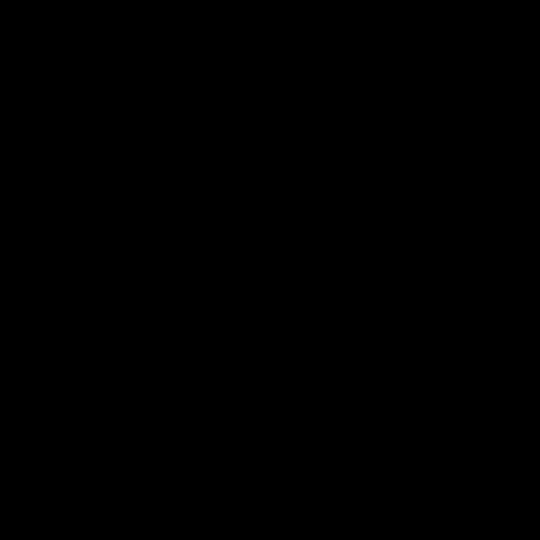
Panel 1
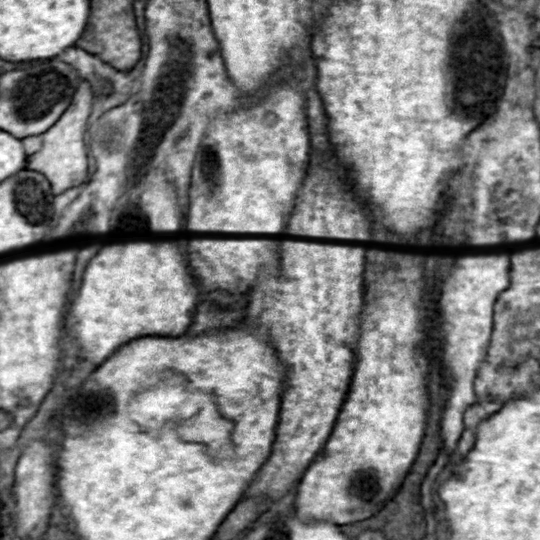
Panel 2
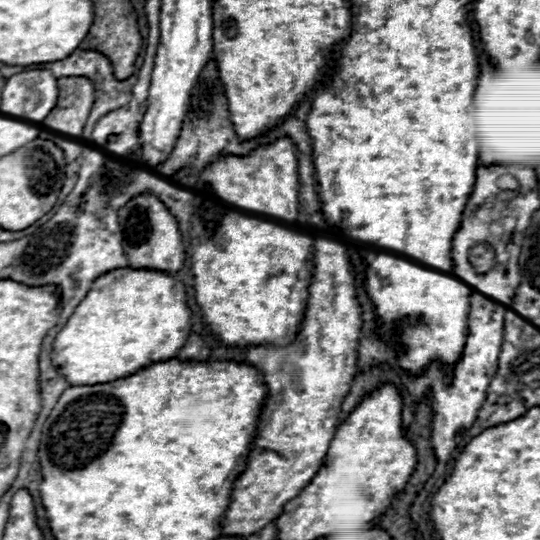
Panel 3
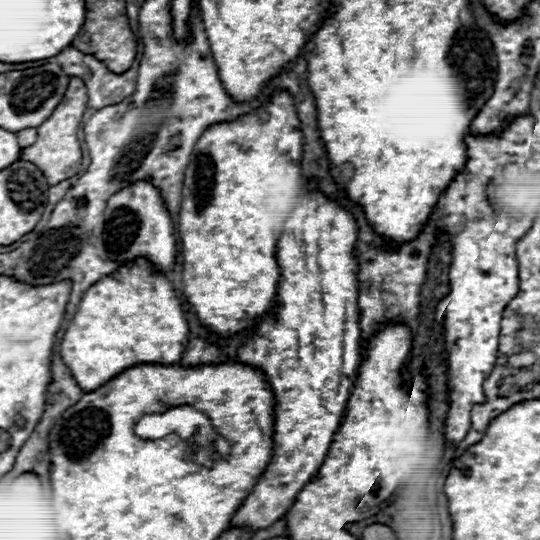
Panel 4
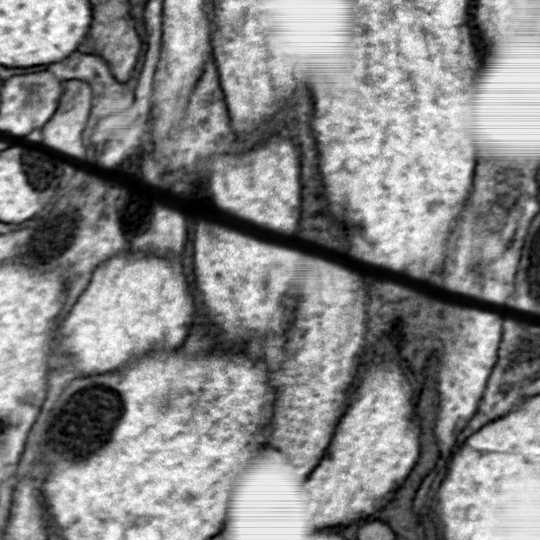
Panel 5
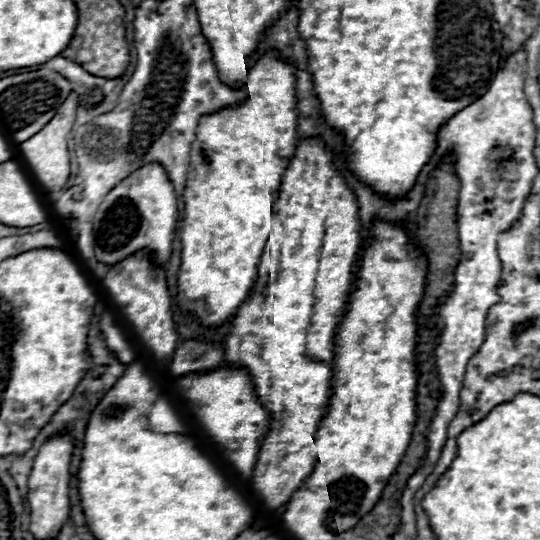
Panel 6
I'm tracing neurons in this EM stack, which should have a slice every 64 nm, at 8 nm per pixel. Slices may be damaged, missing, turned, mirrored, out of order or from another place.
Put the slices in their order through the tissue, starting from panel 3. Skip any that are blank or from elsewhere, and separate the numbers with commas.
3, 5, 4, 2, 6

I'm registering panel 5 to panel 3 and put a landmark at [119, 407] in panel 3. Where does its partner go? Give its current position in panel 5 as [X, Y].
[119, 403]

